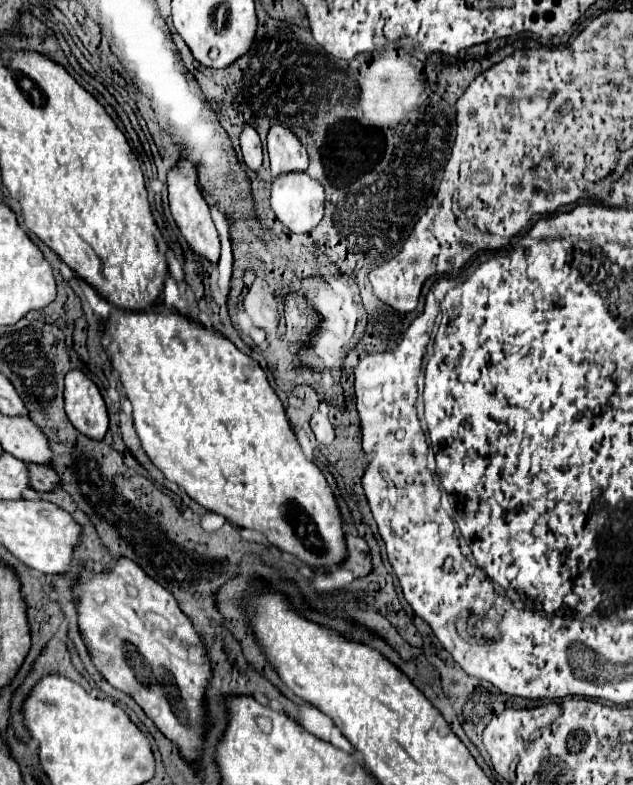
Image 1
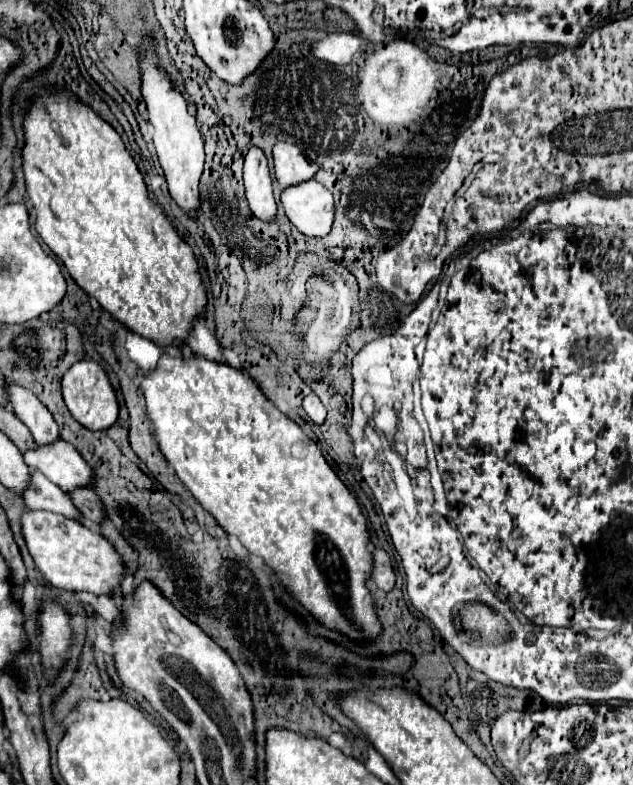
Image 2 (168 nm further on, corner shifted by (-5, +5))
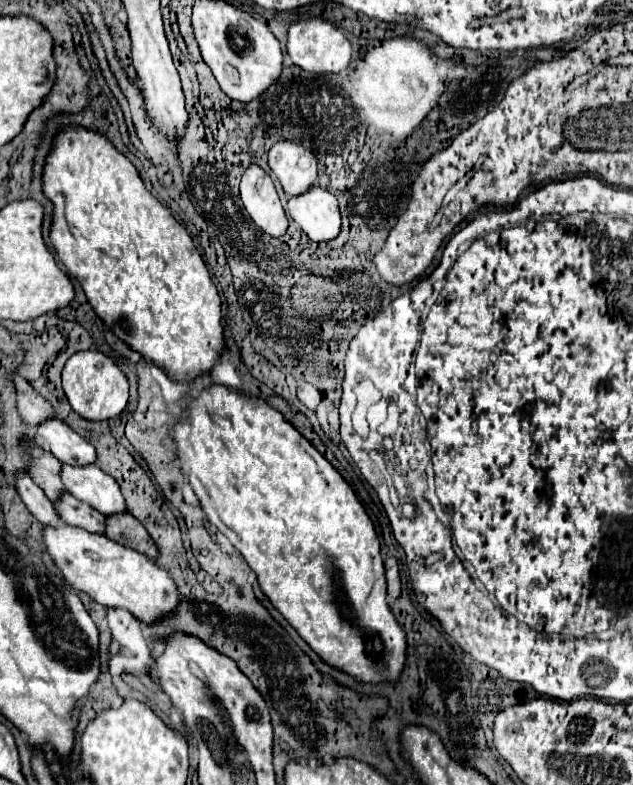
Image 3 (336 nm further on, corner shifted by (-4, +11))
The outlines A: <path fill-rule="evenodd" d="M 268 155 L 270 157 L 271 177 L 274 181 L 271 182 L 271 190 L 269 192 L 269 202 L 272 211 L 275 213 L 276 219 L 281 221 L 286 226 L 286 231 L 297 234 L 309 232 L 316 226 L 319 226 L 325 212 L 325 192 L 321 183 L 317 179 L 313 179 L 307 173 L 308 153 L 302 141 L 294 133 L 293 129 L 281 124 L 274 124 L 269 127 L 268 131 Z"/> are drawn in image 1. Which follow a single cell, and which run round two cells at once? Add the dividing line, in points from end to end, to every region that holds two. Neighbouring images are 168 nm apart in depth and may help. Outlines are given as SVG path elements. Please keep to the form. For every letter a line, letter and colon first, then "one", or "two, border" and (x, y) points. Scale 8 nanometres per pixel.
A: two, border (306, 171), (292, 170), (281, 172), (274, 178)

